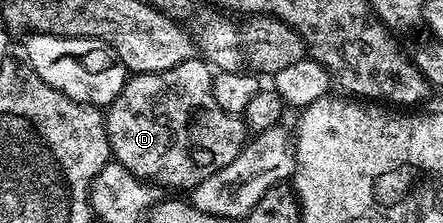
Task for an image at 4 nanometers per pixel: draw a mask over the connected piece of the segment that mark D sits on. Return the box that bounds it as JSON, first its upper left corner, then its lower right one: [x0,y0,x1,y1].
[104,58,247,190]

